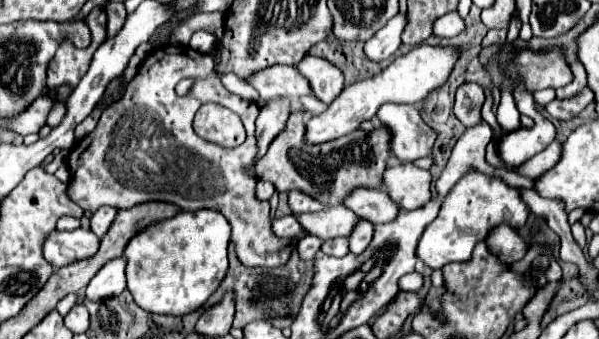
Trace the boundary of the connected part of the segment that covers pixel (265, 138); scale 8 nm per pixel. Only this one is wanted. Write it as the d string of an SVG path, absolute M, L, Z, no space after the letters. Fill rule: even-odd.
M277 97L267 101L267 105L263 105L263 109L257 115L257 145L259 145L259 157L265 155L269 143L275 139L277 133L283 131L285 121L291 113L291 101L287 101L287 97Z

